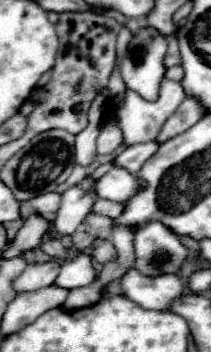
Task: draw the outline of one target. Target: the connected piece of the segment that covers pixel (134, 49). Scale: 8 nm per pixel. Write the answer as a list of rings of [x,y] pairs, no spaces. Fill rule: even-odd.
[[[141,26],[137,34],[133,34],[127,54],[121,60],[121,78],[125,86],[145,100],[157,100],[159,98],[159,86],[161,78],[165,78],[167,66],[165,66],[165,54],[167,54],[167,36],[159,34],[159,30],[153,30],[151,26]]]

